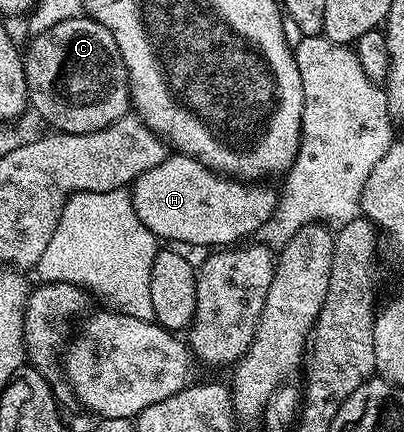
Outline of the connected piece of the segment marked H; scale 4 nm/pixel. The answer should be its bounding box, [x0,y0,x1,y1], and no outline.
[130,152,278,248]

